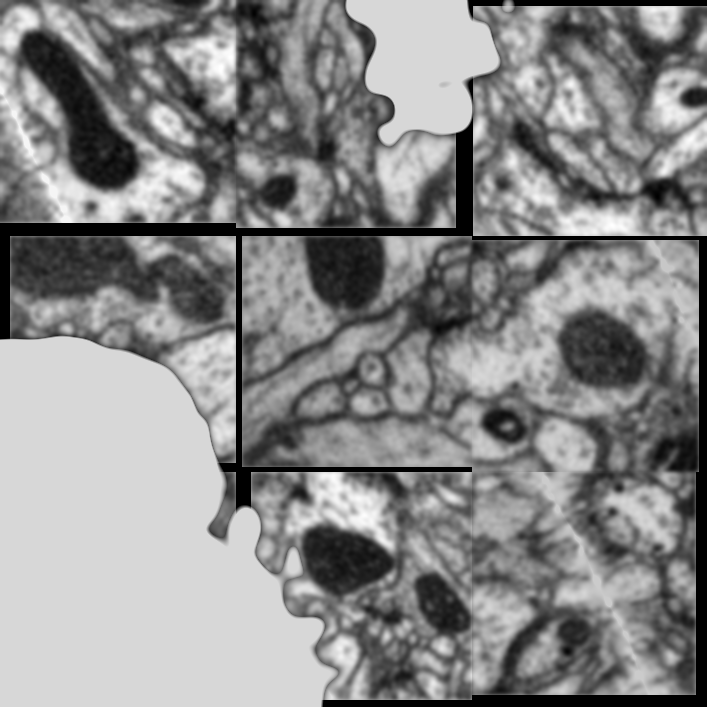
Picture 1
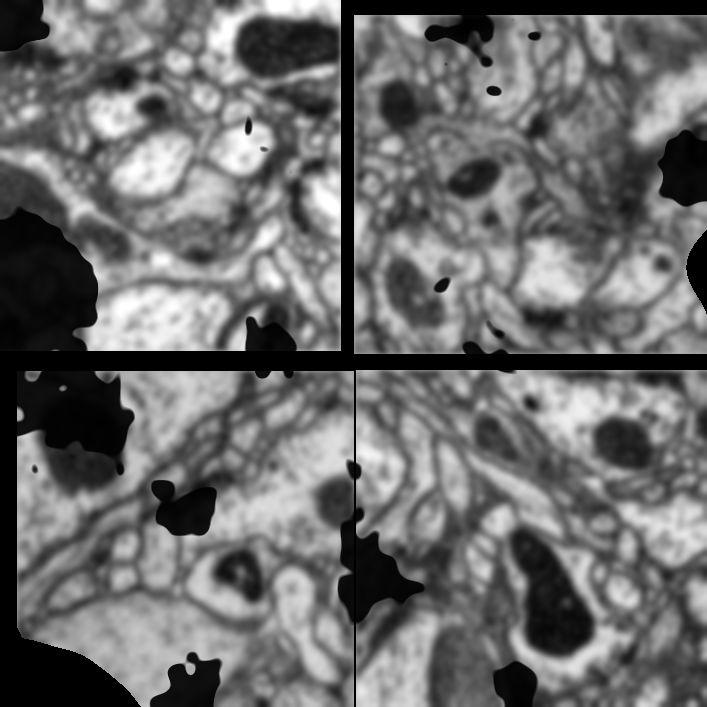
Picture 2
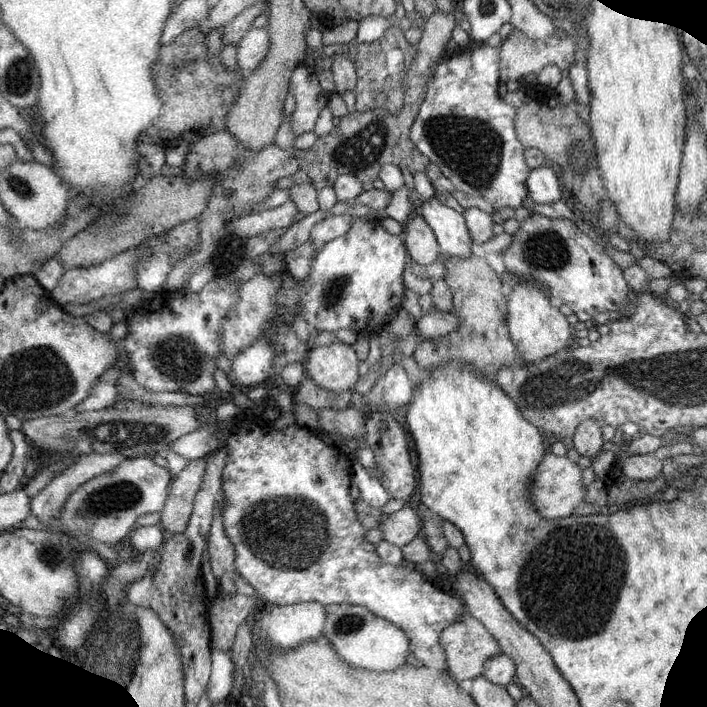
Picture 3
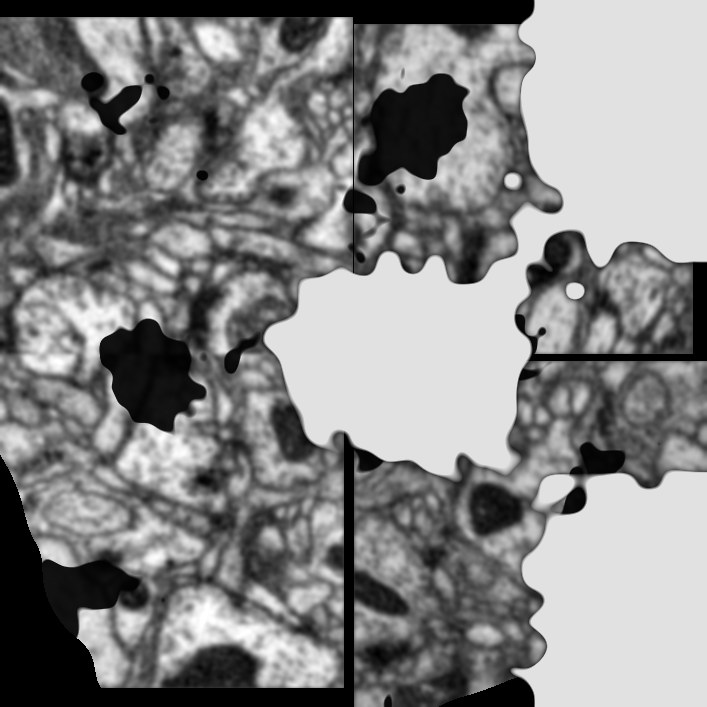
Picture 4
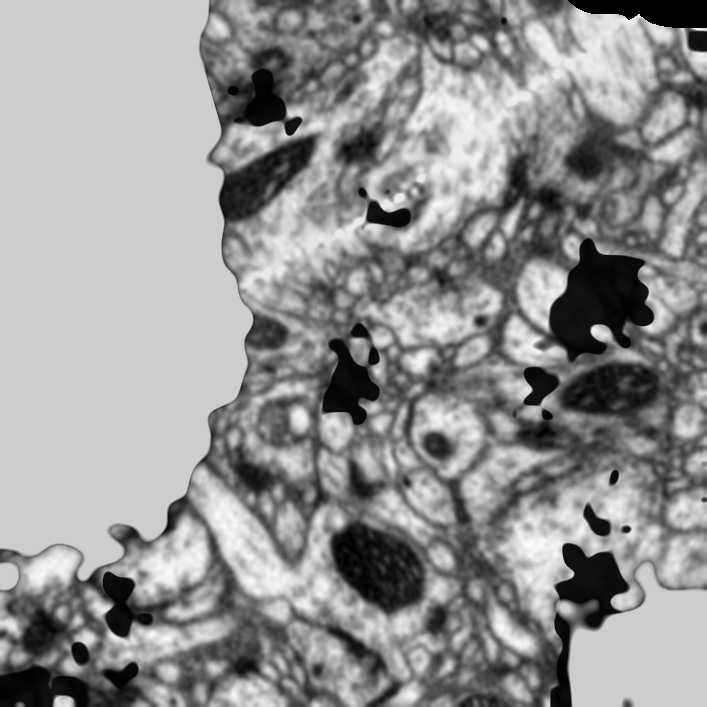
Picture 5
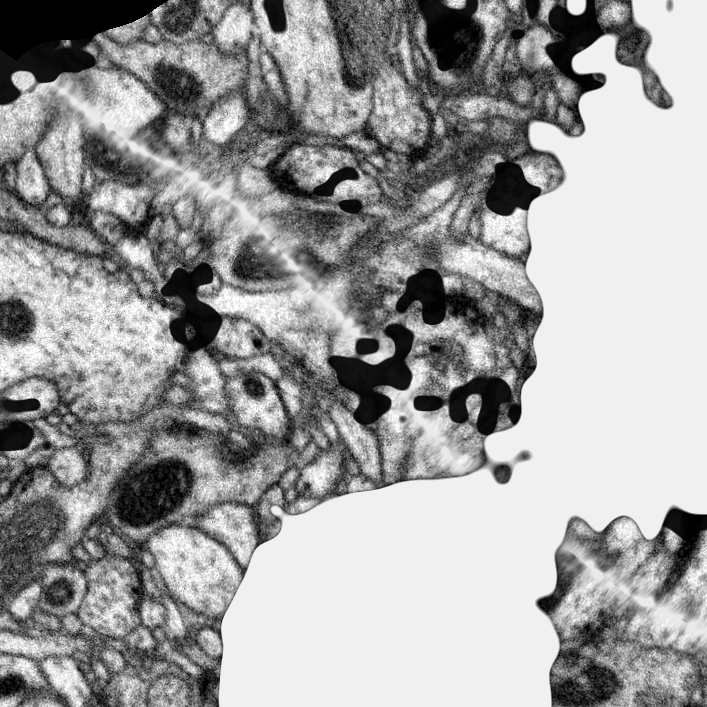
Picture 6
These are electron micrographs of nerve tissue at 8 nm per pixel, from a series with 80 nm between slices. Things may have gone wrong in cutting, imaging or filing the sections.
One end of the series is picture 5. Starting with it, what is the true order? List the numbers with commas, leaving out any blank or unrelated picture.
5, 6, 4, 2, 1, 3

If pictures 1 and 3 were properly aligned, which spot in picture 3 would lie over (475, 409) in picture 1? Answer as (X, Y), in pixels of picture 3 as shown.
(377, 623)

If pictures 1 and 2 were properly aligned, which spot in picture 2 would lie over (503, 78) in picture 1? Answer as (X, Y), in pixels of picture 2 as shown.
(474, 267)

